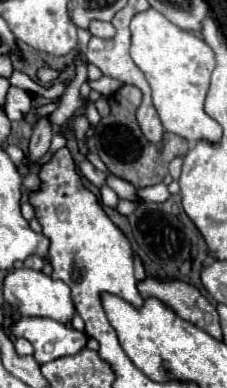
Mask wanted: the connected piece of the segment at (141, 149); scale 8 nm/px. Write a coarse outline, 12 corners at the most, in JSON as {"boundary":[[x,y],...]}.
{"boundary":[[141,92],[111,94],[95,150],[135,188],[163,182],[189,142],[169,132],[157,152],[135,120]]}

